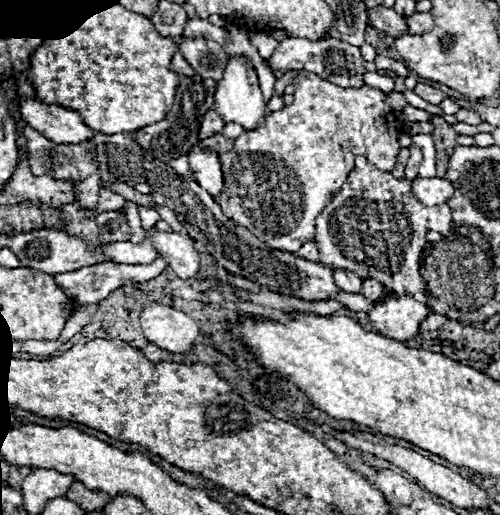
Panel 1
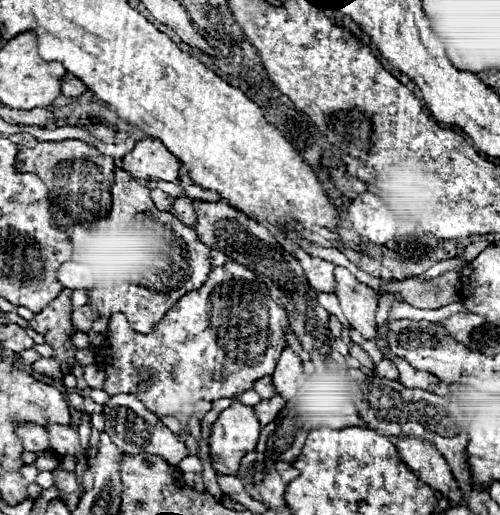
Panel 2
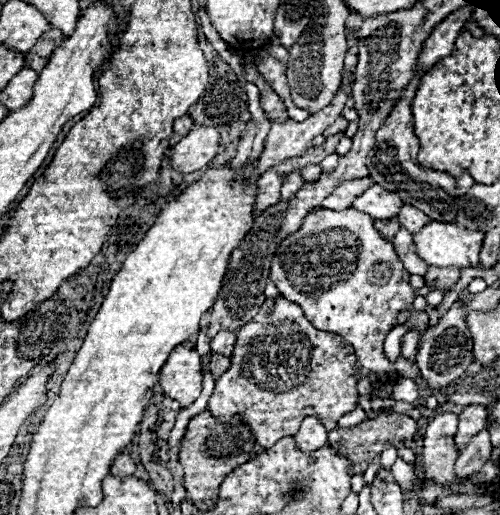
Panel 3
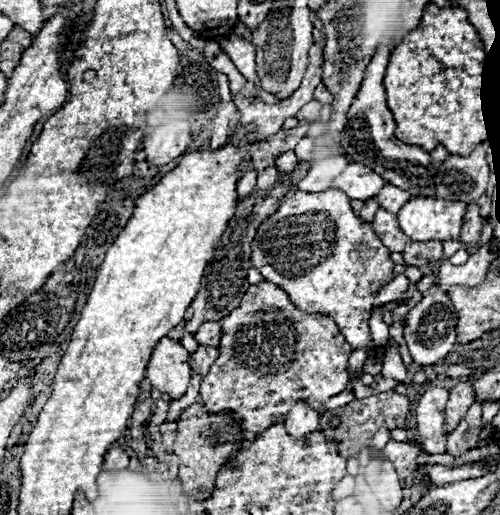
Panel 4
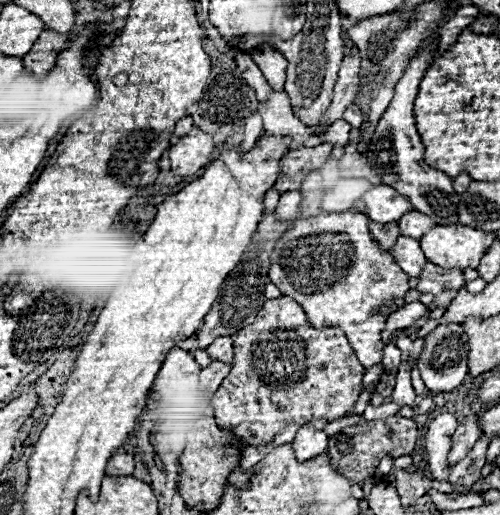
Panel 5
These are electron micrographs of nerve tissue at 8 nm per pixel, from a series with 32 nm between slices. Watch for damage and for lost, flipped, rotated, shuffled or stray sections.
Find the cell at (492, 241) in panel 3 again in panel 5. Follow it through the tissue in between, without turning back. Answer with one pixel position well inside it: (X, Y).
(491, 265)

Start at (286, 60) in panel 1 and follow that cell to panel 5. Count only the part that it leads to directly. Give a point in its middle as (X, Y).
(443, 364)

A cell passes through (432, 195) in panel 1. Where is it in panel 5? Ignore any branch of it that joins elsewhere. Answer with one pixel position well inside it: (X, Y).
(309, 442)

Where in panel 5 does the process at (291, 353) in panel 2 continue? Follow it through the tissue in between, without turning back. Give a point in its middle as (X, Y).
(385, 206)

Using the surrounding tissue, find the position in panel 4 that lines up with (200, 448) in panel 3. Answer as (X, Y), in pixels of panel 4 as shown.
(193, 437)

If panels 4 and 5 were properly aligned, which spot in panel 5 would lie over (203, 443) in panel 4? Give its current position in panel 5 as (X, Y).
(210, 454)

